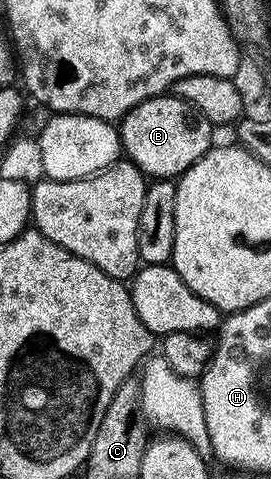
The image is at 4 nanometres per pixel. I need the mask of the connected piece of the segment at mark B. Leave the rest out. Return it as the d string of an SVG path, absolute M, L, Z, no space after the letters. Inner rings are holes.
M154 95L124 114L121 120L122 150L144 175L174 180L184 175L206 151L211 150L211 131L213 124L205 116L193 114L192 108L178 95Z

